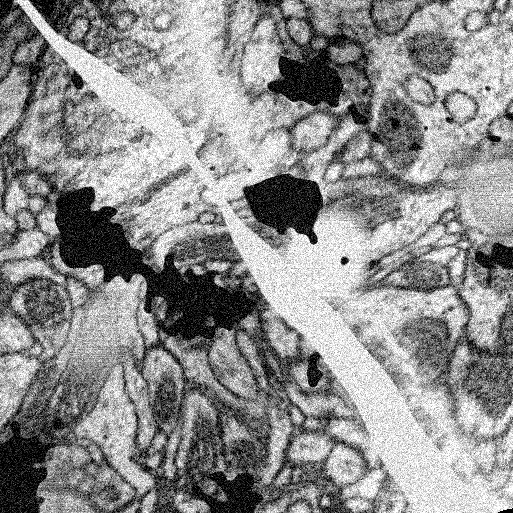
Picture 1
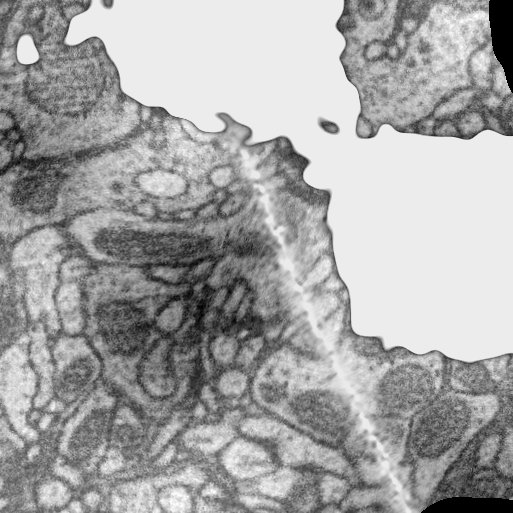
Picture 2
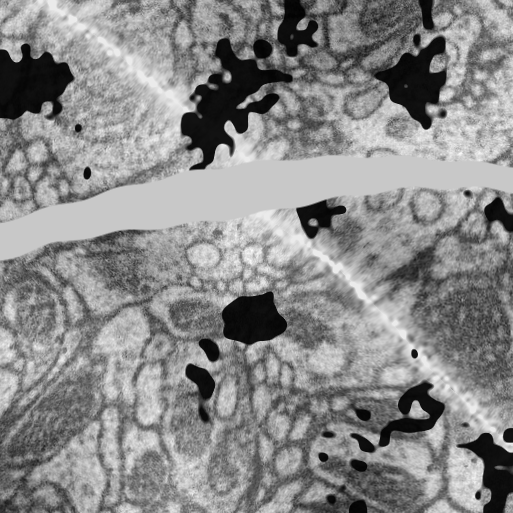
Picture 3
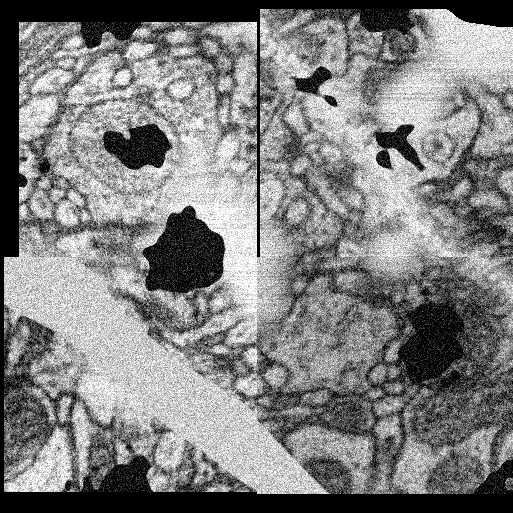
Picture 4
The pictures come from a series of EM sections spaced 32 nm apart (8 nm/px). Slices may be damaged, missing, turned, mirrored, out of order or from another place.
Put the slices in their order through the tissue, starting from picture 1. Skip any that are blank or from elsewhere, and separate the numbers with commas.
1, 2, 3, 4

